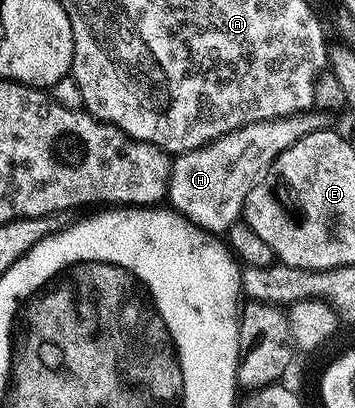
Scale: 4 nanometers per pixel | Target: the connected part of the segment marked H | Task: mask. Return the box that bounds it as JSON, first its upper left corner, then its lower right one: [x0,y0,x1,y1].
[168,110,327,234]

